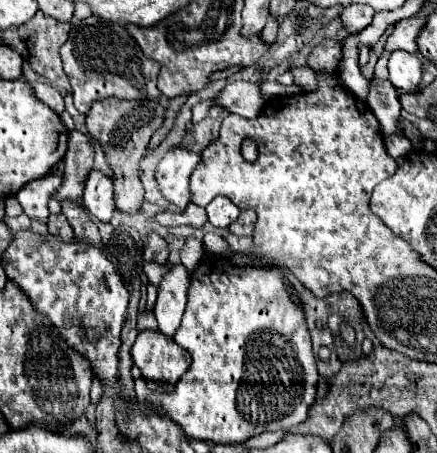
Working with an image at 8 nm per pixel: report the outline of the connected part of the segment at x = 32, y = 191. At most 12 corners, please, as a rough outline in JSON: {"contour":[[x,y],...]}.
{"contour":[[58,163],[16,193],[30,219],[46,221],[48,199],[64,181]]}

